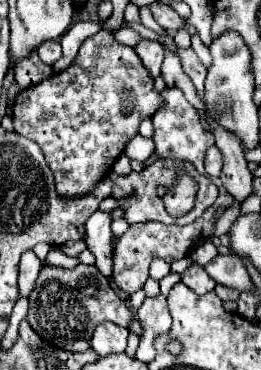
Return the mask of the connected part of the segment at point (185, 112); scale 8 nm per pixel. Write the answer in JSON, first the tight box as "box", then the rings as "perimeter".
{"box":[152,88,214,174],"perimeter":[[[166,88],[162,94],[162,108],[158,108],[158,112],[152,116],[154,122],[154,144],[156,144],[156,156],[158,158],[170,158],[170,160],[188,160],[196,166],[196,170],[200,174],[204,174],[204,154],[210,146],[214,146],[214,136],[212,132],[206,132],[202,128],[200,122],[200,114],[198,110],[184,98],[182,90],[178,88]]]}

